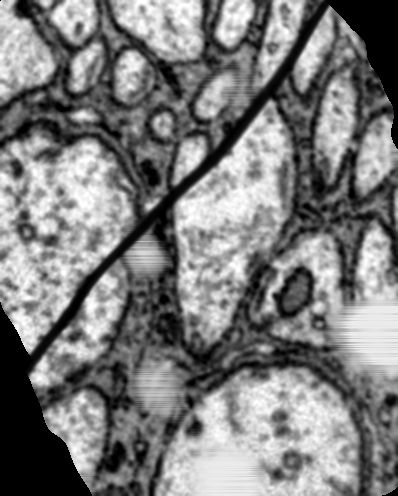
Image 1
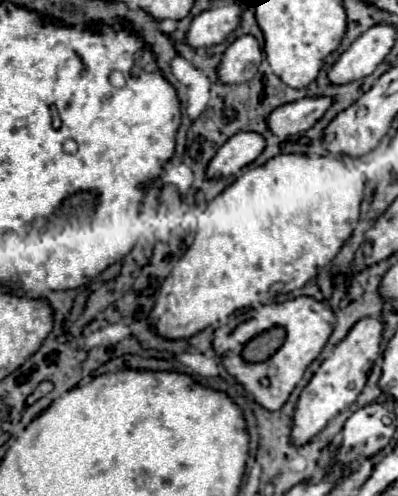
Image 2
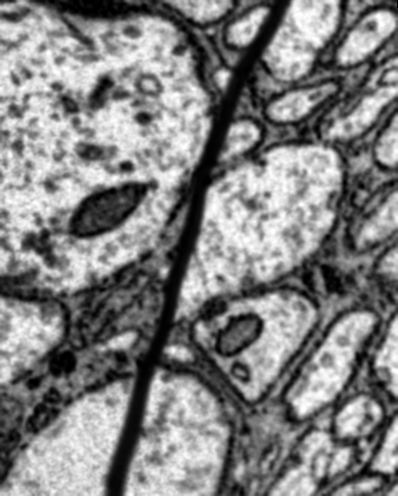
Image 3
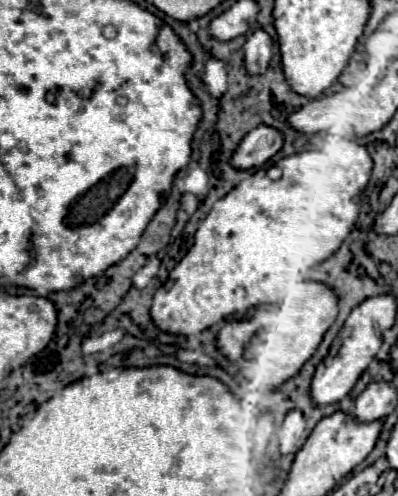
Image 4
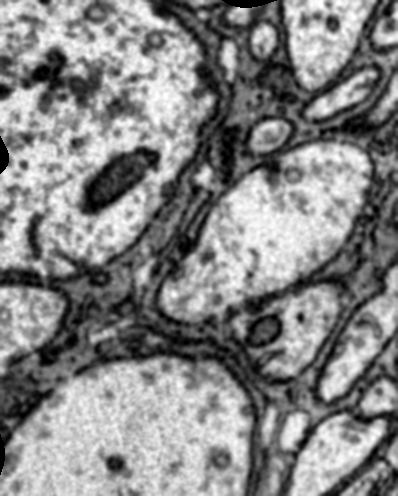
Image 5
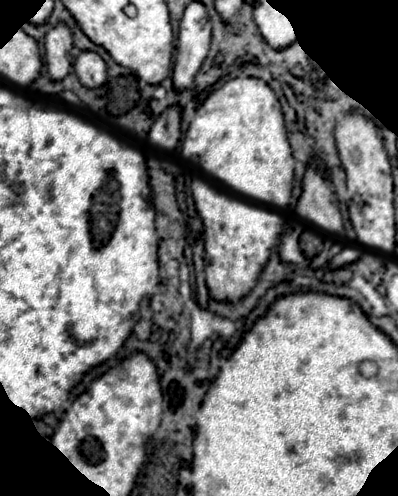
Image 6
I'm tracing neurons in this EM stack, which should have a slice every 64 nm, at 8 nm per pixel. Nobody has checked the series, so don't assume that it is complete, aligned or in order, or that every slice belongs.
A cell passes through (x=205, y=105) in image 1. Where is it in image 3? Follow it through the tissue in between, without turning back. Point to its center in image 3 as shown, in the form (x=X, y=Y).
(x=296, y=106)

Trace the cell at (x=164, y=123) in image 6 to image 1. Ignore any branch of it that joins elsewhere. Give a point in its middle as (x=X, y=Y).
(x=191, y=159)

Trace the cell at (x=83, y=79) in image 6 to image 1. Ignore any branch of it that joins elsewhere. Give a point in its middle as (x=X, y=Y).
(x=133, y=74)

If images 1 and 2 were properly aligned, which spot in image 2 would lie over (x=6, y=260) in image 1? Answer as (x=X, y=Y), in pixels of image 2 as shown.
(x=23, y=137)

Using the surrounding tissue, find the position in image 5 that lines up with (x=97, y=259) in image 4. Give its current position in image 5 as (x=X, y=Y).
(x=99, y=253)

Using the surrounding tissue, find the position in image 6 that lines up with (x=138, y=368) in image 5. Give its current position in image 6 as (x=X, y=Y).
(x=243, y=366)

